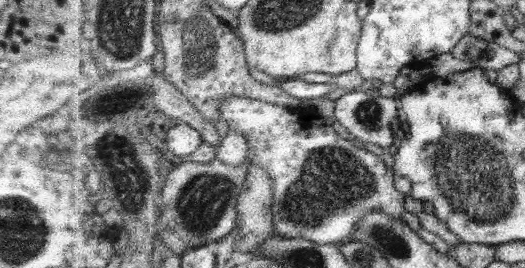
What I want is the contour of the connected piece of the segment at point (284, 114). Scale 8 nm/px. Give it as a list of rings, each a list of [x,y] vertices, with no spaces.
[[[234,95],[222,101],[221,112],[228,127],[248,139],[251,165],[262,167],[274,179],[273,215],[280,235],[304,237],[319,245],[342,245],[351,239],[361,220],[369,214],[381,212],[402,220],[402,215],[408,212],[406,194],[394,187],[395,170],[390,169],[381,156],[356,147],[332,120],[313,112],[313,108],[305,112]]]

